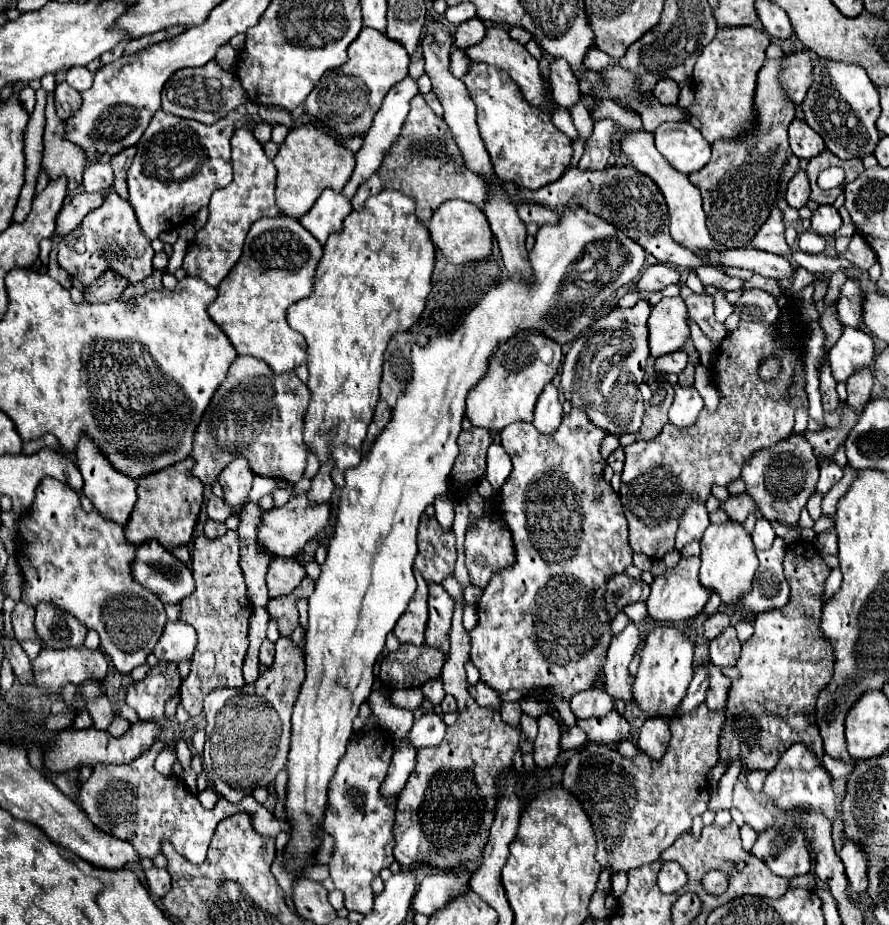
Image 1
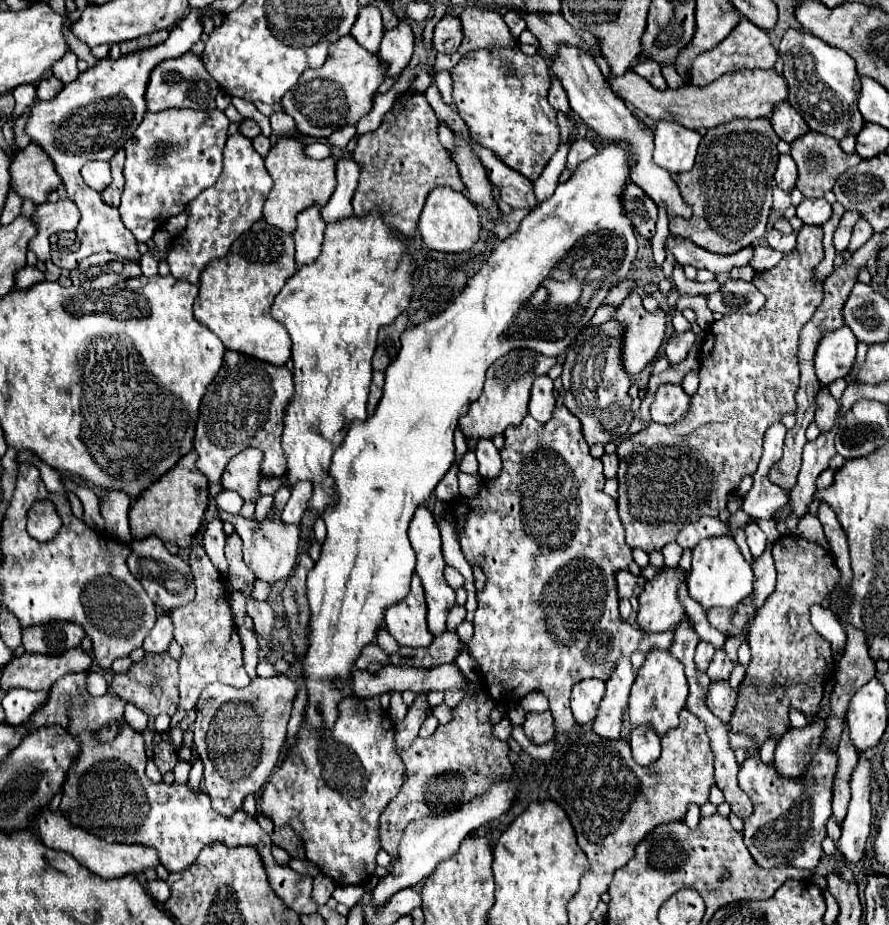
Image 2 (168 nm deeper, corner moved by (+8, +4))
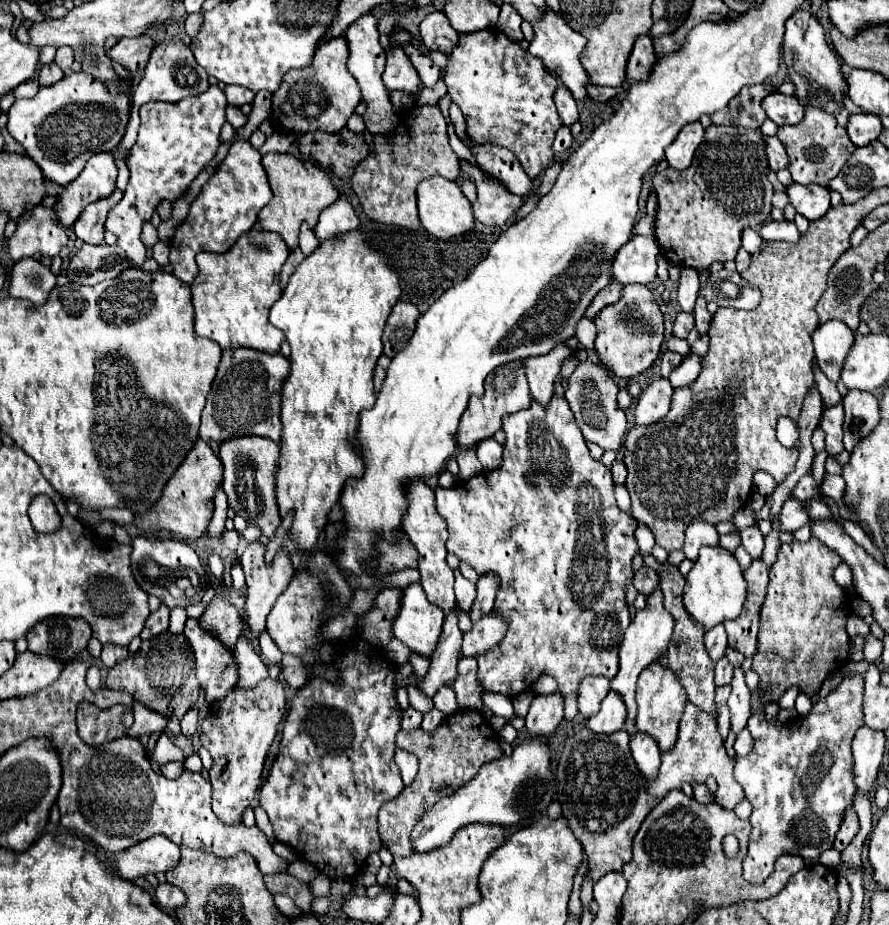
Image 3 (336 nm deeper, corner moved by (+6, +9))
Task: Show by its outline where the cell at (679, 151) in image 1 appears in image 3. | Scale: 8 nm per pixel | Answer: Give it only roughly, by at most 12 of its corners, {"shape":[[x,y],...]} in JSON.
{"shape":[[687,123],[665,151],[673,169],[691,165],[703,125]]}

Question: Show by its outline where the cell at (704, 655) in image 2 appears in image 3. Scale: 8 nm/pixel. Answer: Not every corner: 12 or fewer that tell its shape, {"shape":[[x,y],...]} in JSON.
{"shape":[[723,625],[705,633],[705,647],[713,661],[725,655],[727,633]]}

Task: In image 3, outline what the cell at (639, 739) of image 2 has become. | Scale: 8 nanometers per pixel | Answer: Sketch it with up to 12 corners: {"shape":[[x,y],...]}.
{"shape":[[637,731],[631,755],[639,771],[657,775],[661,751],[655,739]]}

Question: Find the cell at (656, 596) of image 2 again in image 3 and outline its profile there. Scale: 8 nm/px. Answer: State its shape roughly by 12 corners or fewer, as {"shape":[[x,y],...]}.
{"shape":[[659,587],[625,631],[611,689],[635,729],[639,673],[667,651],[673,617]]}

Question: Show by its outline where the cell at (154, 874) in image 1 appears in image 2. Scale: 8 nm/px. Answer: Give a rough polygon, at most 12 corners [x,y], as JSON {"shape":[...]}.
{"shape":[[163,880],[149,884],[149,894],[165,904],[171,890]]}

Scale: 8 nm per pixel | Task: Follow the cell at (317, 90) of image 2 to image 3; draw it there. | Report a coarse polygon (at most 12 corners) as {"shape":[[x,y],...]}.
{"shape":[[343,35],[273,95],[283,131],[339,133],[361,89]]}

